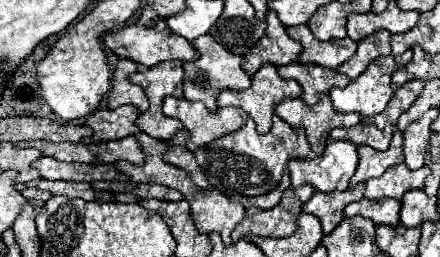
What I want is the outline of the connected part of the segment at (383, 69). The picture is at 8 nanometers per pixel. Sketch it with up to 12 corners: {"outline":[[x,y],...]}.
{"outline":[[376,58],[360,78],[330,92],[336,112],[380,114],[394,96],[392,74],[412,60]]}

